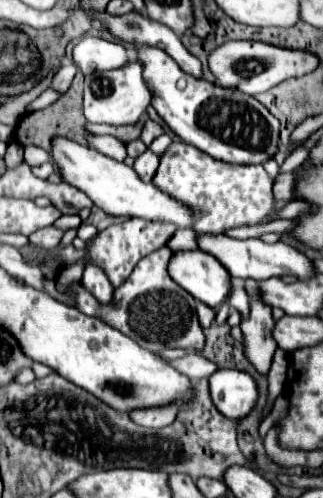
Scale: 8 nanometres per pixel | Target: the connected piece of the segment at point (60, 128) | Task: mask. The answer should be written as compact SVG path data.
M78 72L74 76L74 82L72 82L70 90L64 96L60 96L58 102L54 102L52 106L48 106L44 110L38 110L38 112L32 112L32 114L24 114L24 118L16 126L16 141L22 146L35 145L44 150L50 150L50 140L54 136L64 136L64 138L70 138L74 142L86 144L86 130L84 129L86 118L82 114L83 89L84 76Z

